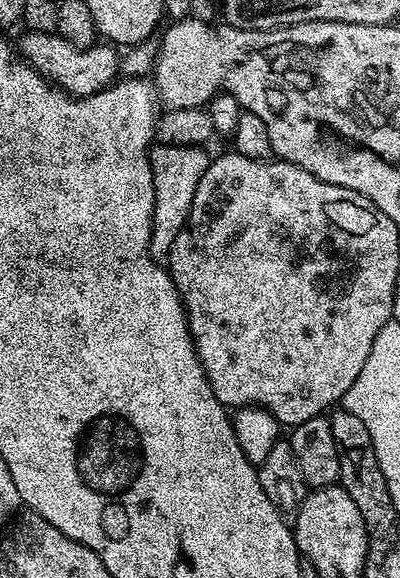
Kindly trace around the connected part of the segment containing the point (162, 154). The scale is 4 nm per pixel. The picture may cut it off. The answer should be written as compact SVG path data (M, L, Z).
M160 141L151 148L151 171L153 172L153 192L155 203L153 204L153 228L151 229L150 252L157 263L166 263L173 248L173 240L181 232L181 228L187 225L187 217L193 208L193 196L197 192L197 184L201 184L201 176L205 176L205 168L209 168L212 155L200 146L178 146L177 144Z

